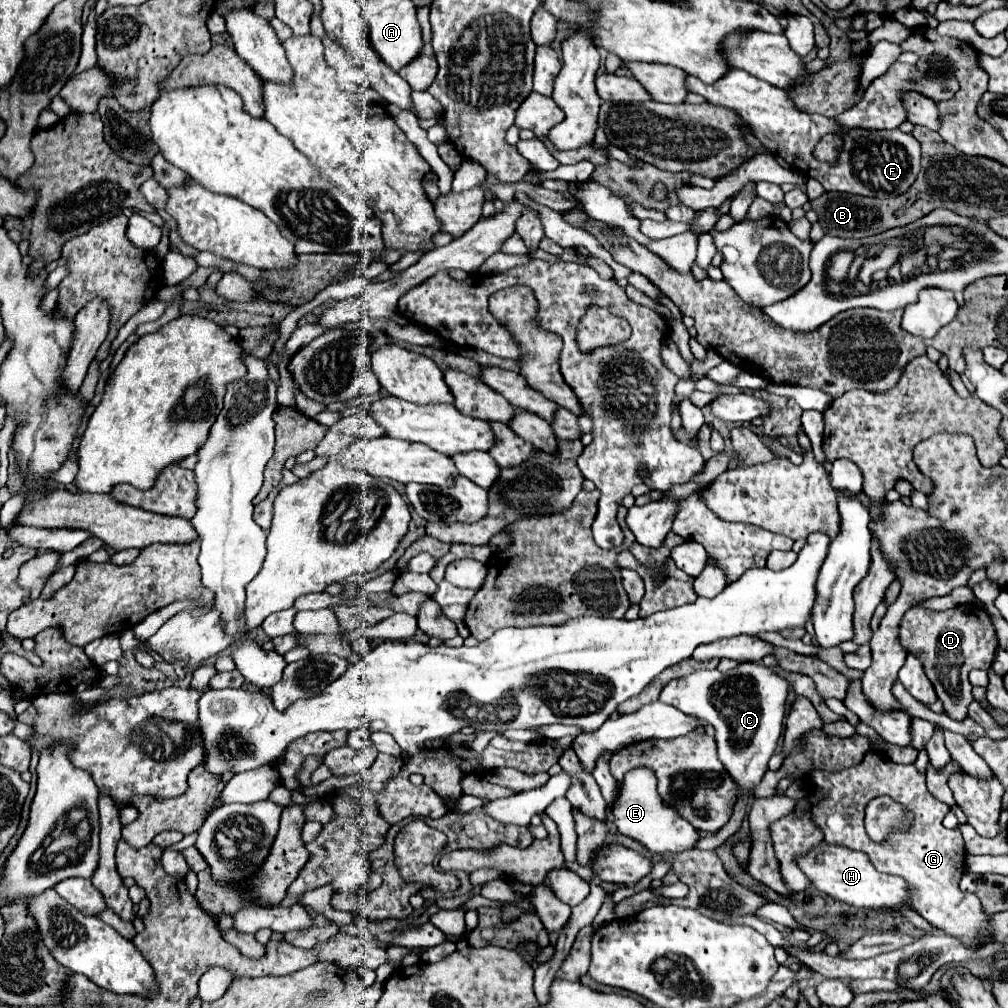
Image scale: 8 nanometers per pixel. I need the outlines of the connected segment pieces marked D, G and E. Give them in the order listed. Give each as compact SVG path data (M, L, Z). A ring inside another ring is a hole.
M965 604L951 610L929 610L923 606L911 608L901 622L901 644L907 652L917 654L925 666L927 678L935 686L937 698L943 702L943 710L951 720L965 720L969 704L975 700L969 684L969 670L983 668L981 664L993 664L999 648L995 626L983 606Z
M867 752L865 760L841 772L825 772L813 770L809 774L811 790L821 794L823 800L813 806L813 822L823 830L827 844L845 846L849 850L859 850L869 856L871 864L885 874L895 874L905 878L911 886L915 886L913 906L915 910L935 928L945 932L947 936L957 938L971 950L983 948L993 942L993 930L989 928L989 916L983 912L983 906L977 896L969 892L961 892L959 880L965 872L965 844L959 830L947 830L941 820L949 812L947 804L941 804L933 798L925 786L925 776L915 770L913 764L895 764L883 754ZM887 794L893 800L905 804L915 812L915 822L901 840L897 840L897 848L889 848L885 844L873 844L869 840L863 826L863 810L875 796Z
M635 768L625 774L623 782L617 788L617 796L609 806L611 818L617 826L617 830L623 836L629 836L637 842L641 842L649 852L661 854L661 852L683 852L691 850L695 842L699 840L697 830L677 814L675 808L667 806L665 800L657 792L657 778L651 768Z

